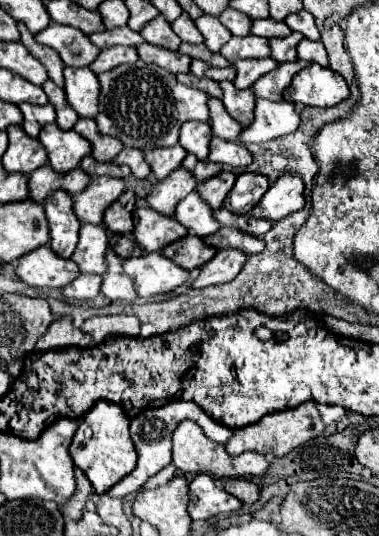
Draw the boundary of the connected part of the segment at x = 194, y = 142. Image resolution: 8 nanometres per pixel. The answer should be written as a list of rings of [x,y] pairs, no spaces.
[[[185,122],[181,126],[179,144],[187,152],[195,154],[199,160],[207,160],[209,142],[211,142],[211,126],[207,122]]]

